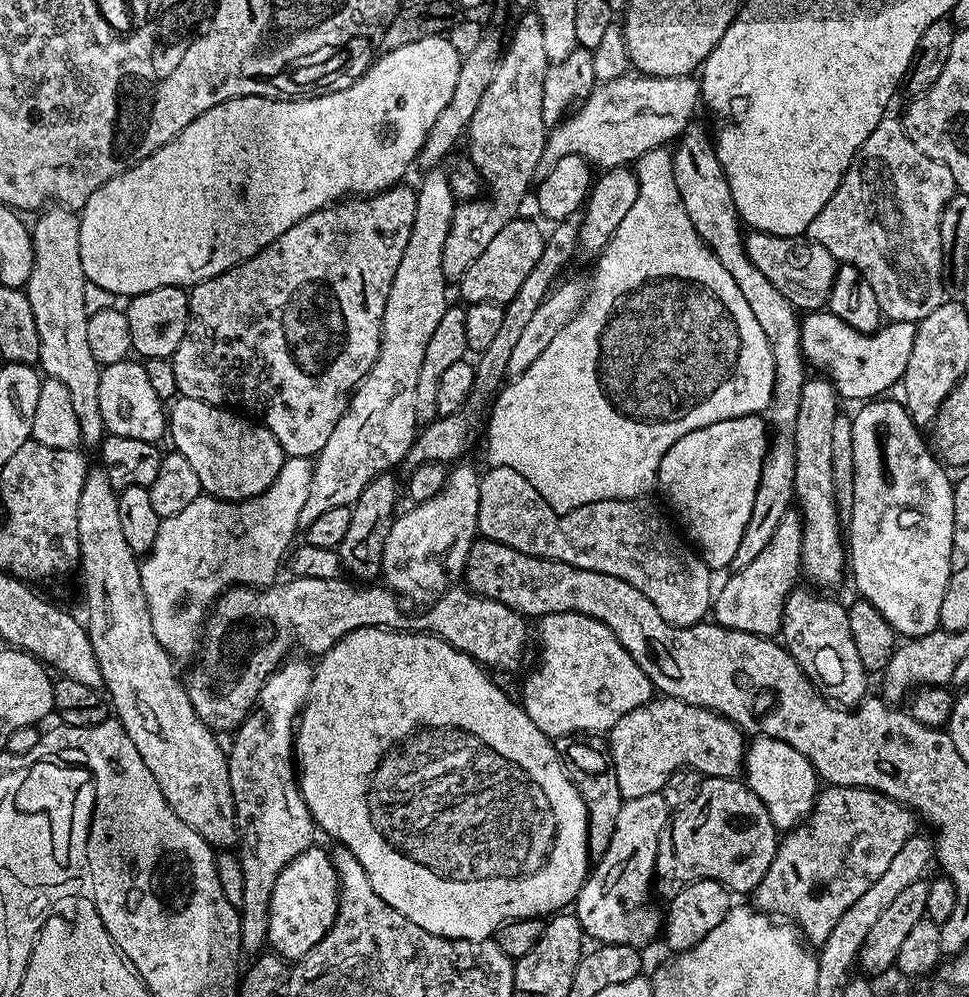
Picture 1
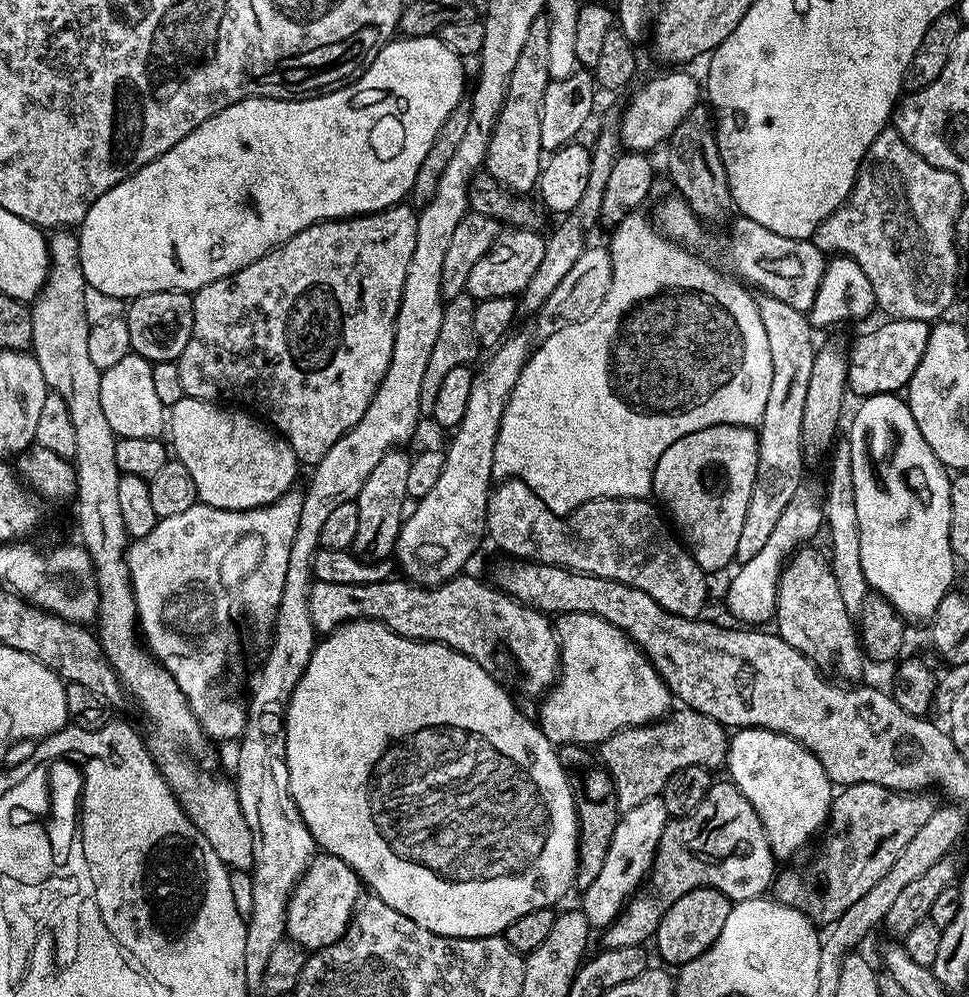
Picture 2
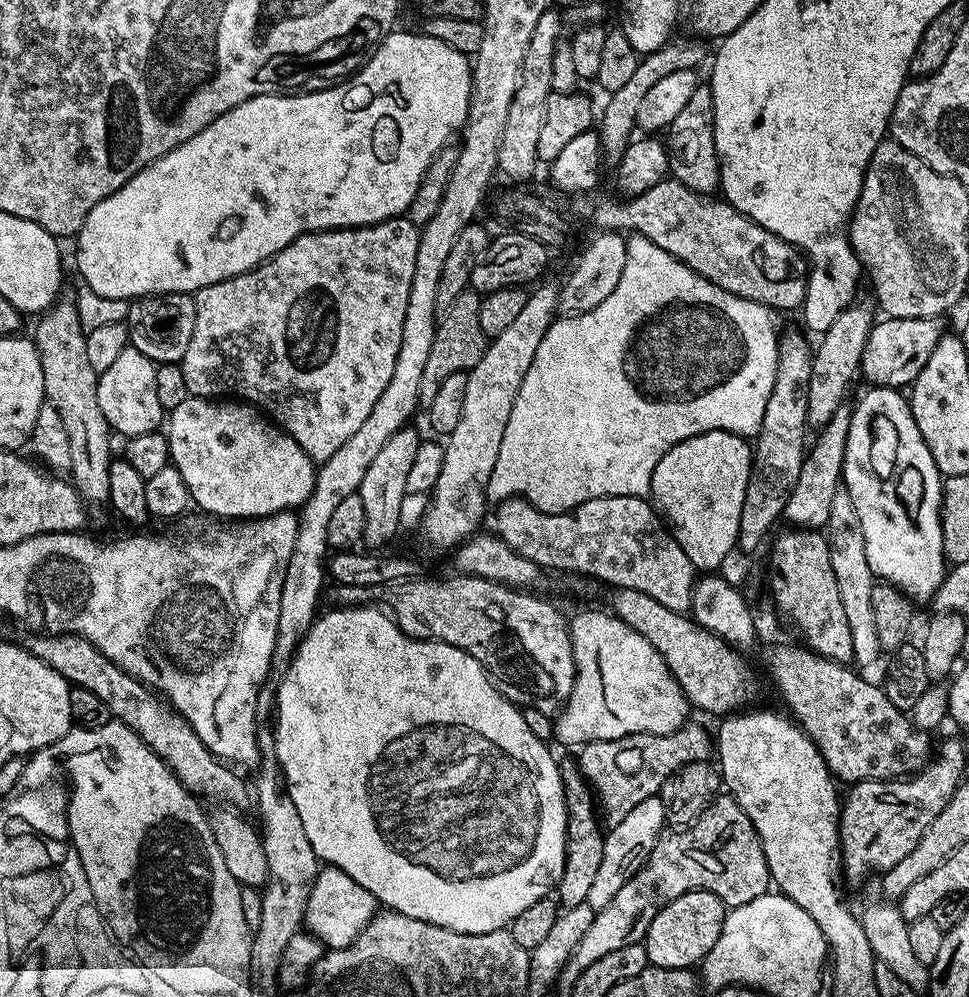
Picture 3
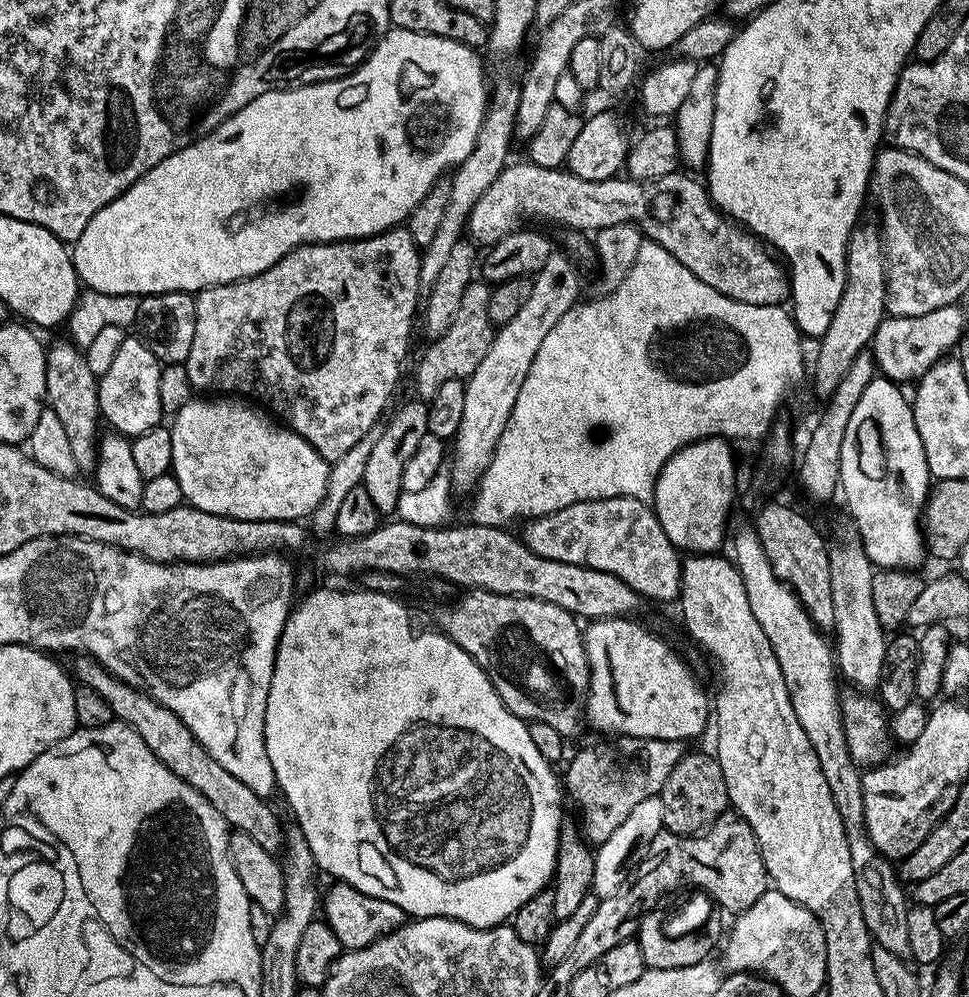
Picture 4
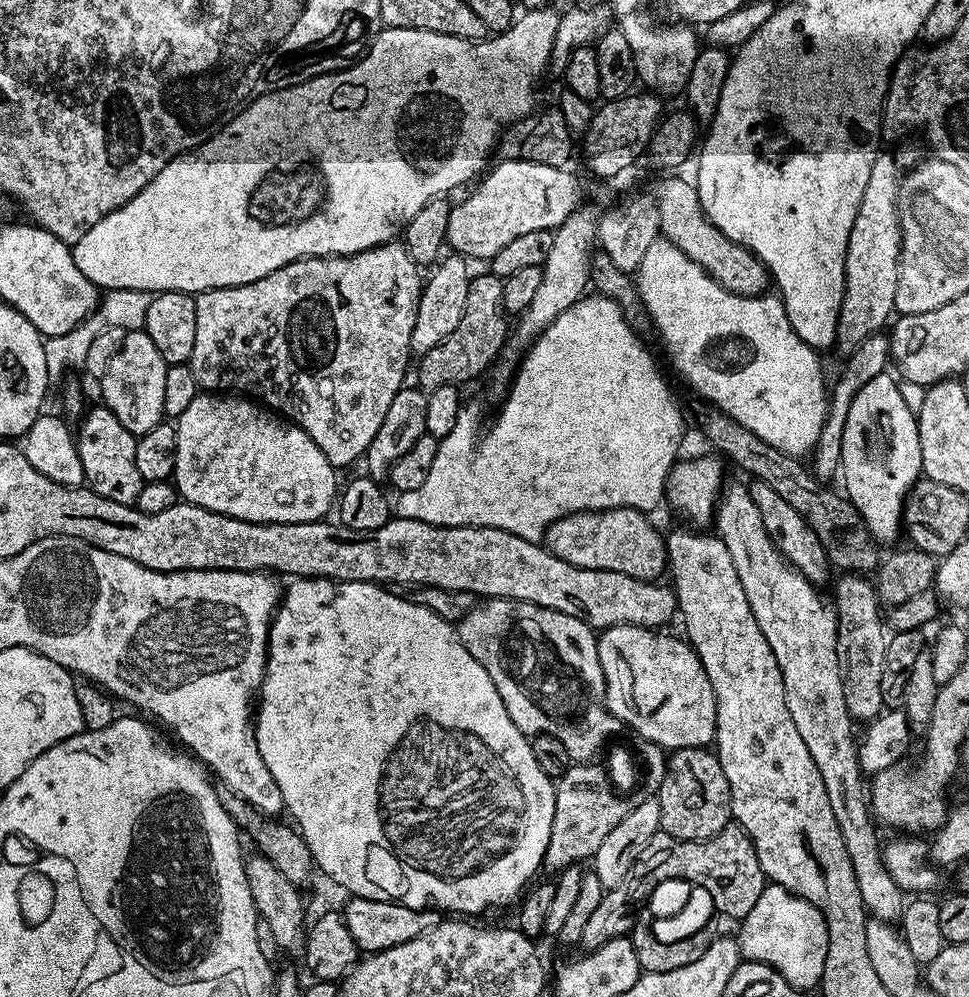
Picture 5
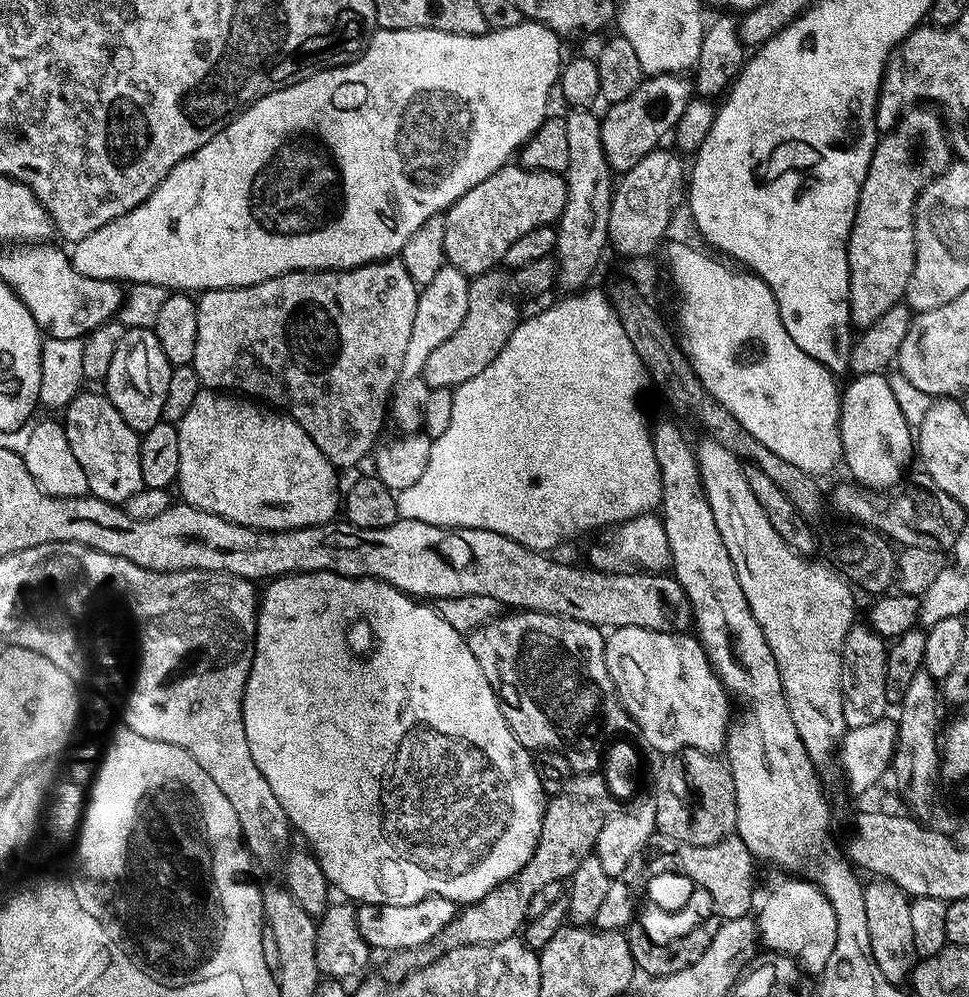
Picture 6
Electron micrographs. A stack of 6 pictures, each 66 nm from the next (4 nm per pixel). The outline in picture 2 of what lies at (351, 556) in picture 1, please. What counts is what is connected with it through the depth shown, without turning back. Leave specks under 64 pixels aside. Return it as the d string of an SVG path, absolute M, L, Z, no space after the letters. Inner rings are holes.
M404 450L388 452L379 460L378 466L362 482L362 490L357 494L355 501L358 506L358 530L354 534L354 542L350 551L366 562L387 560L395 553L396 539L400 528L404 524L402 506L408 501L406 478L410 475L412 456Z

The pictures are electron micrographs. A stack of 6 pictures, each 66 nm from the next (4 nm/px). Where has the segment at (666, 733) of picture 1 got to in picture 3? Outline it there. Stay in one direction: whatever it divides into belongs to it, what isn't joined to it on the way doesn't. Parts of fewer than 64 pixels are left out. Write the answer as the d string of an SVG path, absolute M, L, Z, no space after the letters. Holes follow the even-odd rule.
M689 722L670 734L630 734L617 740L595 740L579 749L580 773L588 779L598 797L602 820L611 826L622 822L638 802L657 795L660 787L682 766L708 760L714 752L714 740L700 724Z

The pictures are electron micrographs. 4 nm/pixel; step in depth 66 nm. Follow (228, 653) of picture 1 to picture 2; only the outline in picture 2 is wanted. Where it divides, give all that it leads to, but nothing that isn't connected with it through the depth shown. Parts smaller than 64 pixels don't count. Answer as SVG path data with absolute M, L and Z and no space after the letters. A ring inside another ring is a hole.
M469 574L455 576L445 584L433 588L423 588L407 578L383 580L380 584L362 586L341 586L341 584L316 580L308 595L308 610L317 633L327 634L350 620L378 620L394 634L407 640L423 640L433 644L445 644L463 656L476 660L482 670L486 670L505 689L513 693L540 698L556 683L560 674L560 642L556 639L553 621L543 612L529 604L518 602L513 596L493 586L483 584Z

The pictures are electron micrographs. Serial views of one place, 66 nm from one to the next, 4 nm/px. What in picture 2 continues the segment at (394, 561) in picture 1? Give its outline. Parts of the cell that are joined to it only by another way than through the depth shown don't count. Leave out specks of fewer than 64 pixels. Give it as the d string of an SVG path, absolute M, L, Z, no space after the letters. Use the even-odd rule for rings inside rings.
M513 331L505 336L501 344L497 344L492 356L479 369L475 369L470 386L470 402L466 405L466 414L462 414L462 422L451 433L452 441L444 452L446 466L442 466L442 474L430 494L416 501L414 514L405 516L404 524L396 539L394 553L395 563L405 577L413 584L421 584L423 588L433 588L445 584L455 576L461 575L468 564L468 559L476 552L480 543L485 543L488 527L488 494L494 487L492 467L494 466L494 446L498 442L498 430L502 422L502 414L508 405L508 396L514 390L518 378L524 369L530 353L534 348L534 336L531 331Z

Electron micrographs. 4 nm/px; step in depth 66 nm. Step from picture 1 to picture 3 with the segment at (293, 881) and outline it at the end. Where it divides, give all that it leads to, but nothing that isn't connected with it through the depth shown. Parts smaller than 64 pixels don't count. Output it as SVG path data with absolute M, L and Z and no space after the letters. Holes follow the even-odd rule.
M324 866L317 871L316 881L310 890L308 905L304 910L303 927L320 939L325 949L345 948L350 946L366 930L366 926L376 917L378 902L366 886L358 886L350 874L331 866Z

